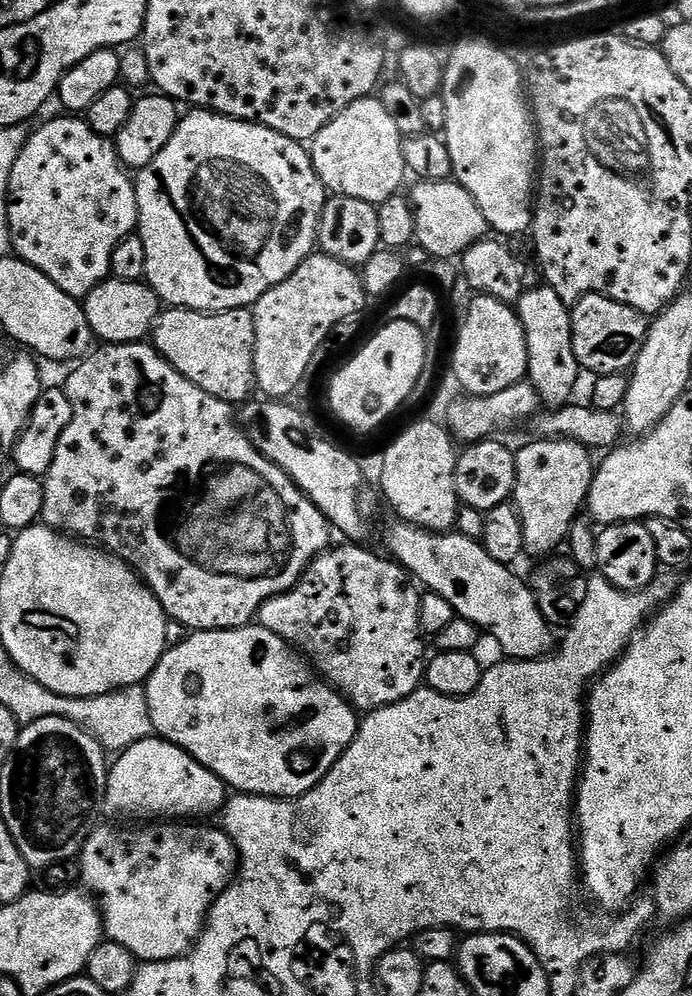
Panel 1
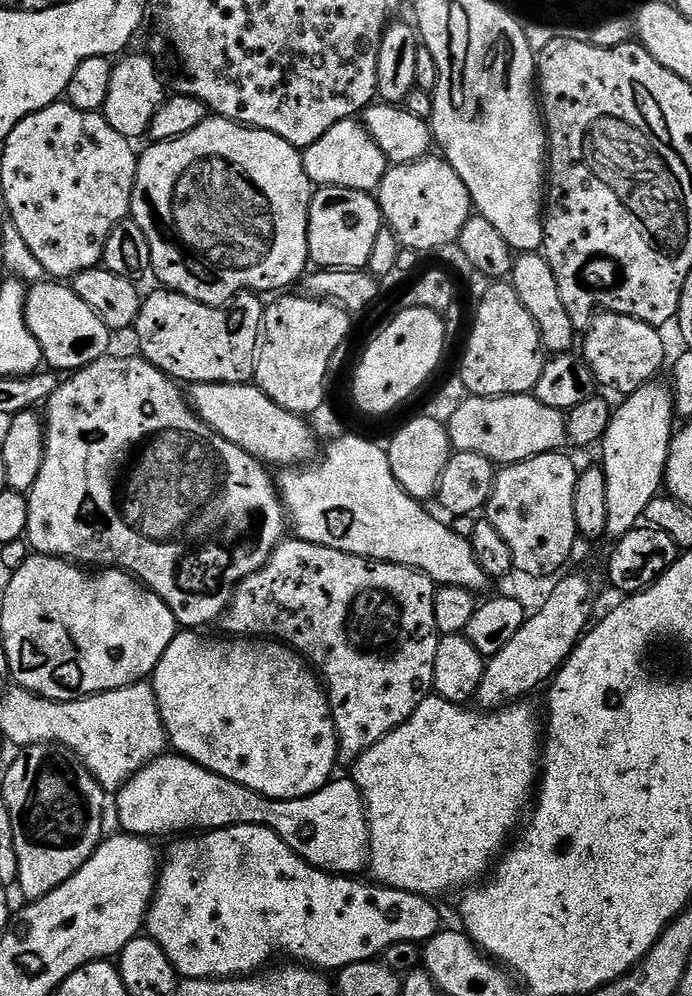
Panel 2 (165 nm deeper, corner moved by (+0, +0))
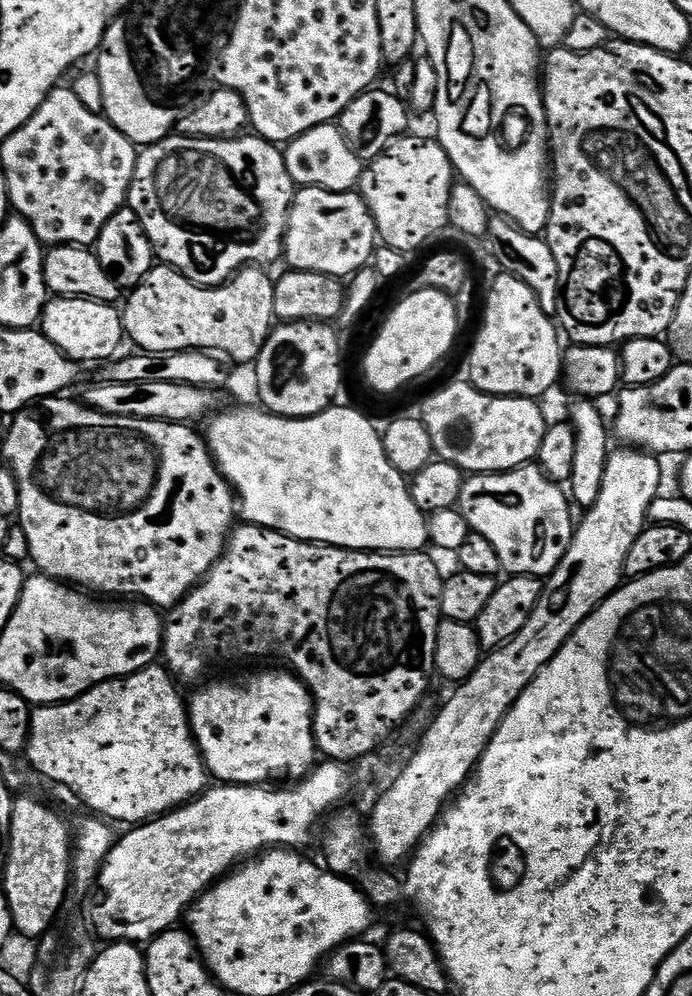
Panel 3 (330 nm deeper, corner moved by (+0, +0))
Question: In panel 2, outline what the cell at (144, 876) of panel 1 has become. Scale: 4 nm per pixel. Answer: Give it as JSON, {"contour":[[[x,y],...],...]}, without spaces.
{"contour":[[[231,825],[229,828],[205,831],[203,834],[188,834],[183,838],[173,839],[171,842],[173,844],[169,846],[165,856],[163,853],[162,863],[158,868],[156,891],[148,906],[146,932],[154,942],[158,942],[158,946],[162,946],[166,958],[170,958],[170,962],[176,967],[177,977],[184,980],[243,978],[249,974],[259,973],[265,966],[273,963],[271,960],[275,956],[280,955],[289,956],[292,959],[289,961],[300,966],[311,966],[316,970],[328,970],[324,968],[339,970],[351,964],[383,957],[384,951],[398,942],[423,945],[425,940],[434,938],[434,934],[441,931],[442,928],[440,912],[432,905],[435,903],[429,897],[410,894],[406,890],[398,890],[397,888],[385,888],[383,884],[375,882],[363,884],[360,878],[321,872],[319,868],[314,867],[313,864],[308,864],[302,857],[297,856],[294,850],[279,837],[278,833],[265,825]]]}

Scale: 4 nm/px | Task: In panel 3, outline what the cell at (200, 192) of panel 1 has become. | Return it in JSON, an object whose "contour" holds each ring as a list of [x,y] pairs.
{"contour":[[[173,134],[162,142],[147,145],[136,157],[136,169],[132,185],[128,191],[127,207],[134,210],[139,218],[146,238],[152,243],[155,259],[161,265],[180,272],[190,282],[201,284],[203,288],[217,288],[232,279],[241,268],[249,266],[269,266],[284,255],[284,231],[288,225],[288,215],[292,209],[292,199],[296,196],[298,185],[290,178],[290,170],[286,170],[284,153],[277,145],[255,134],[241,134],[223,140],[201,140],[199,136],[182,136]]]}

